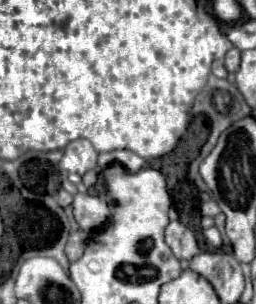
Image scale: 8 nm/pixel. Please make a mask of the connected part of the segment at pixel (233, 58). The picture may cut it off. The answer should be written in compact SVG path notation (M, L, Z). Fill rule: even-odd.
M230 49L230 51L226 53L224 65L226 65L226 69L228 69L230 73L236 73L238 67L240 67L240 51L238 51L238 49Z

